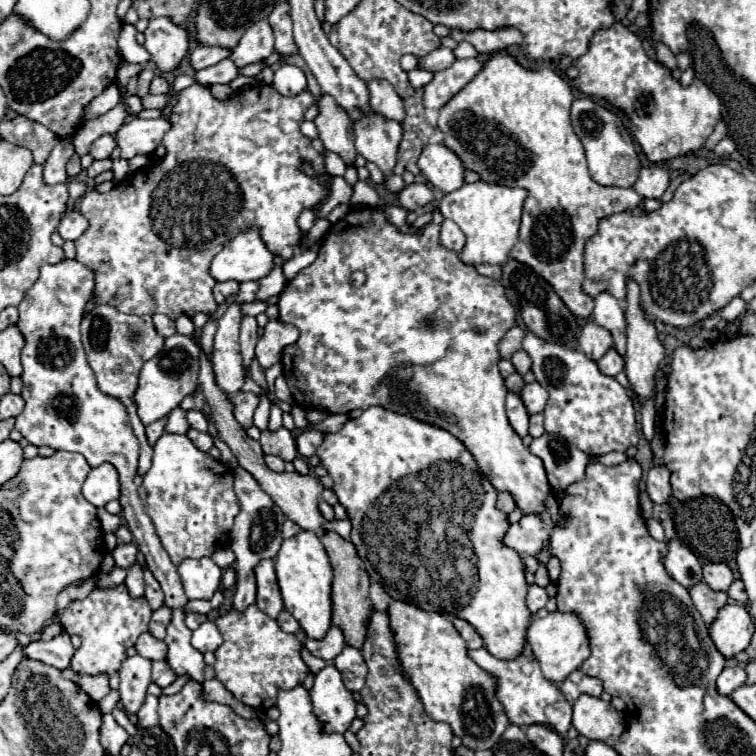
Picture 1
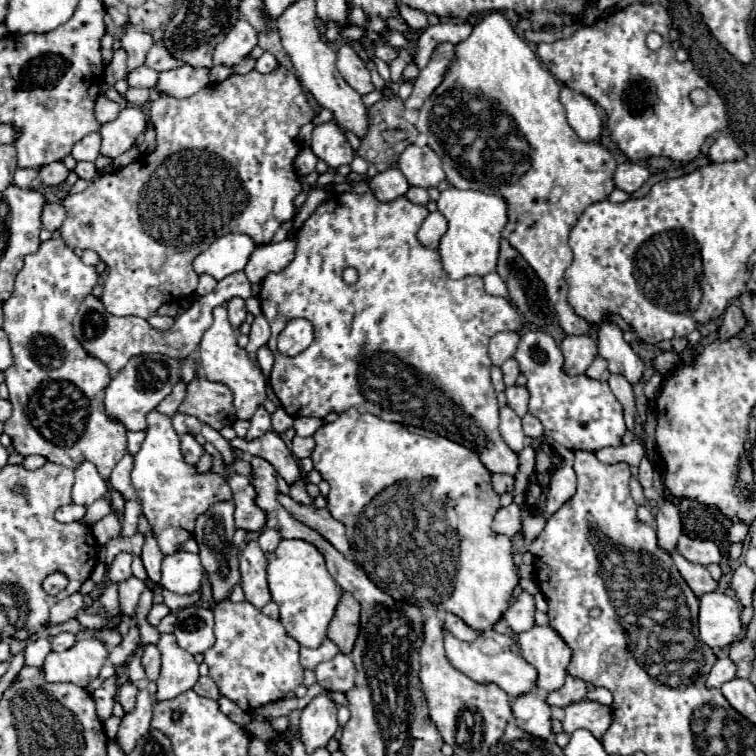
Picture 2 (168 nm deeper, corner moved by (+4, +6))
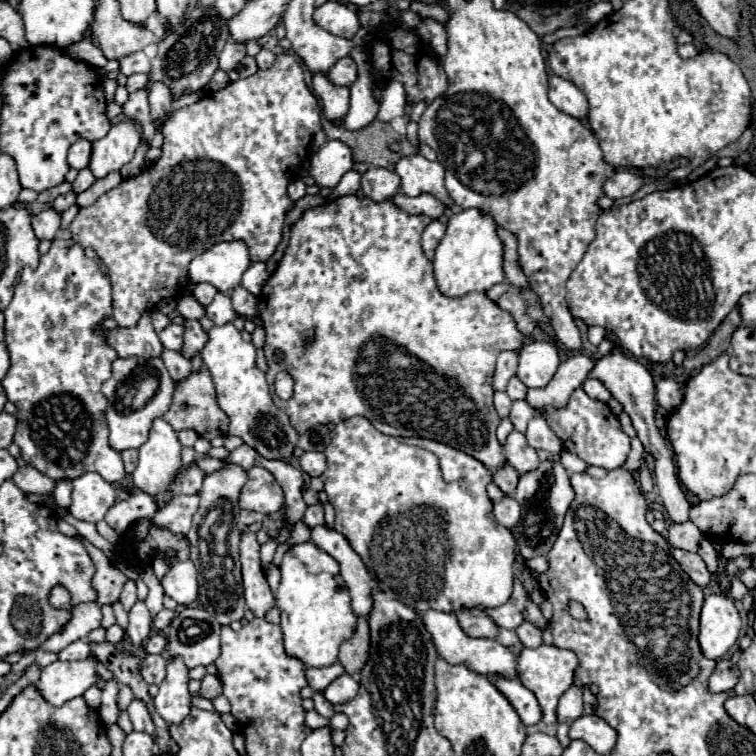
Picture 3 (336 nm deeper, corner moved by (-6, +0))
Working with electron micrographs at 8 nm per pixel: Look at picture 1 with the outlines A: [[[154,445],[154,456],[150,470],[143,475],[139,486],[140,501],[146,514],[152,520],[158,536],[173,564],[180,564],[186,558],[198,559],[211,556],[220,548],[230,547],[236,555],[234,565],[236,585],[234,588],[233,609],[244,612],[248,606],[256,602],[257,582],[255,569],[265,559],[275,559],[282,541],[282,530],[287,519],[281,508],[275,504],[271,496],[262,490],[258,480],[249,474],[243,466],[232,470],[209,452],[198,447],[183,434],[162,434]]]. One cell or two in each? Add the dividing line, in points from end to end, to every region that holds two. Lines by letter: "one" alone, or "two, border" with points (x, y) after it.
A: two, border (233, 470), (233, 490), (238, 501), (238, 513), (228, 534), (229, 546)

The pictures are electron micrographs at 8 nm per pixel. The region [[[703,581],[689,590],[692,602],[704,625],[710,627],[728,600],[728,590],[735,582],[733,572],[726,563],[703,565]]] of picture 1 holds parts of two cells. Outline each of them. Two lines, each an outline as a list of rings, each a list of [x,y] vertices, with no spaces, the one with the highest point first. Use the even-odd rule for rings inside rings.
[[[711,563],[703,565],[703,582],[710,586],[712,590],[718,592],[727,592],[735,582],[733,572],[726,563]]]
[[[703,581],[699,585],[692,586],[689,593],[693,605],[700,613],[706,627],[710,627],[712,622],[715,622],[720,610],[724,609],[729,598],[727,592],[714,591]]]

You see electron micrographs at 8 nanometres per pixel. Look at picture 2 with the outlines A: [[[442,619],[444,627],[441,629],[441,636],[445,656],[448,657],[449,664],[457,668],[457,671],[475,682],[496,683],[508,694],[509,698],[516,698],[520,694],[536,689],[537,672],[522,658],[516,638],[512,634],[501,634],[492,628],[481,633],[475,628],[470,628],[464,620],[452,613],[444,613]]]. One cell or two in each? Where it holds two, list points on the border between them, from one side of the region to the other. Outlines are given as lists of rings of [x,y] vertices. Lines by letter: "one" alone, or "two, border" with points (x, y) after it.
A: two, border (444, 627), (455, 637), (462, 640), (474, 639), (480, 632)

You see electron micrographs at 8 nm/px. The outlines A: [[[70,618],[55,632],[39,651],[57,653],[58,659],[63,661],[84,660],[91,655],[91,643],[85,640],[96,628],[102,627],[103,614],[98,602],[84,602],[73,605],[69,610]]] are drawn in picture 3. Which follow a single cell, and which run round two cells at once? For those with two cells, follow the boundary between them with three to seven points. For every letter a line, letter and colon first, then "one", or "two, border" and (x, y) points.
A: two, border (84, 639), (72, 641), (57, 653)

